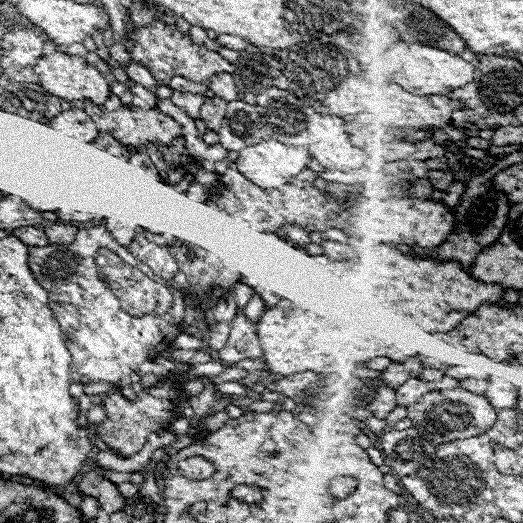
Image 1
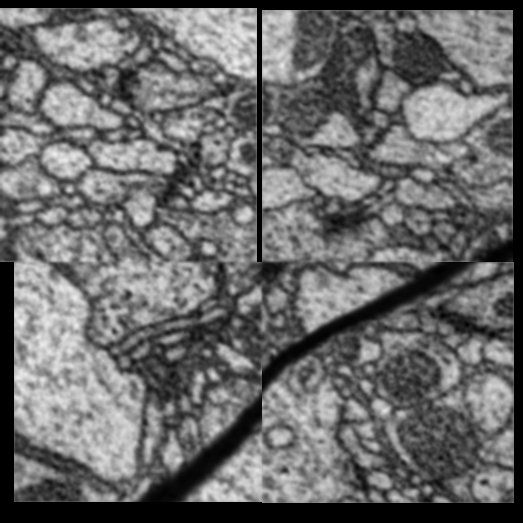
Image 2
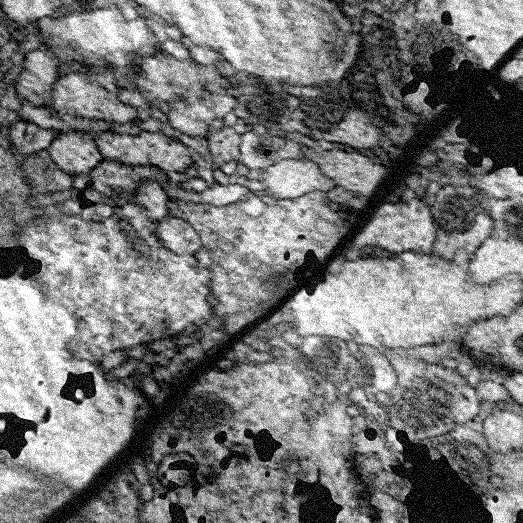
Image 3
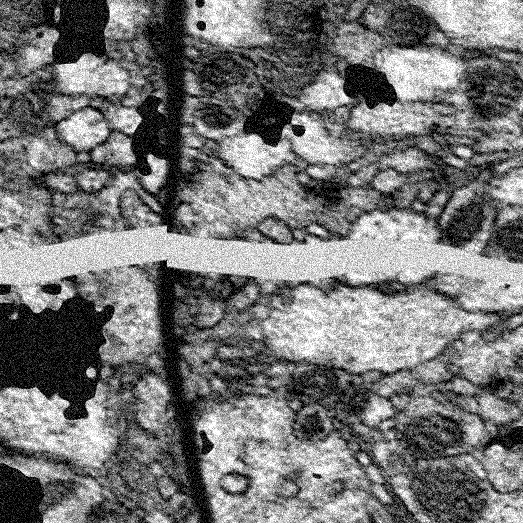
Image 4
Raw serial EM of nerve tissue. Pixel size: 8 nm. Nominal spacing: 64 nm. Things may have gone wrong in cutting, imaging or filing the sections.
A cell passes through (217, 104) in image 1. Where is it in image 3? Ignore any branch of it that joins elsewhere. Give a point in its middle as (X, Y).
(226, 145)

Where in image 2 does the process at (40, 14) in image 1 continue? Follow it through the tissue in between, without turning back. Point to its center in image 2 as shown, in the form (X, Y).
(81, 48)

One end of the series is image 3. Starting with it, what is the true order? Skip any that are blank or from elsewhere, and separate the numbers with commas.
3, 2, 4, 1

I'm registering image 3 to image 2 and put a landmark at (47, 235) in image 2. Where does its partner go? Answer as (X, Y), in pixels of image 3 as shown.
(56, 228)

